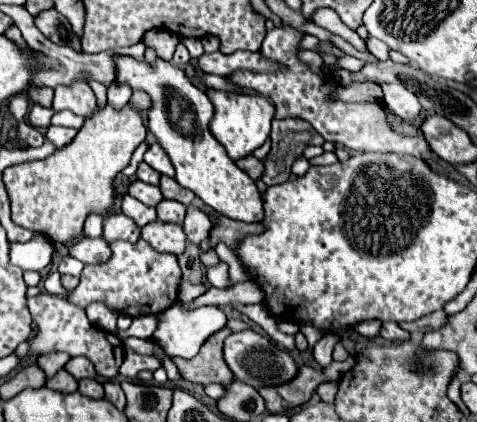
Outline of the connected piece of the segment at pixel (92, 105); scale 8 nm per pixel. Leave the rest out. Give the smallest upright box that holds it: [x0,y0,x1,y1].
[54,80,96,116]

